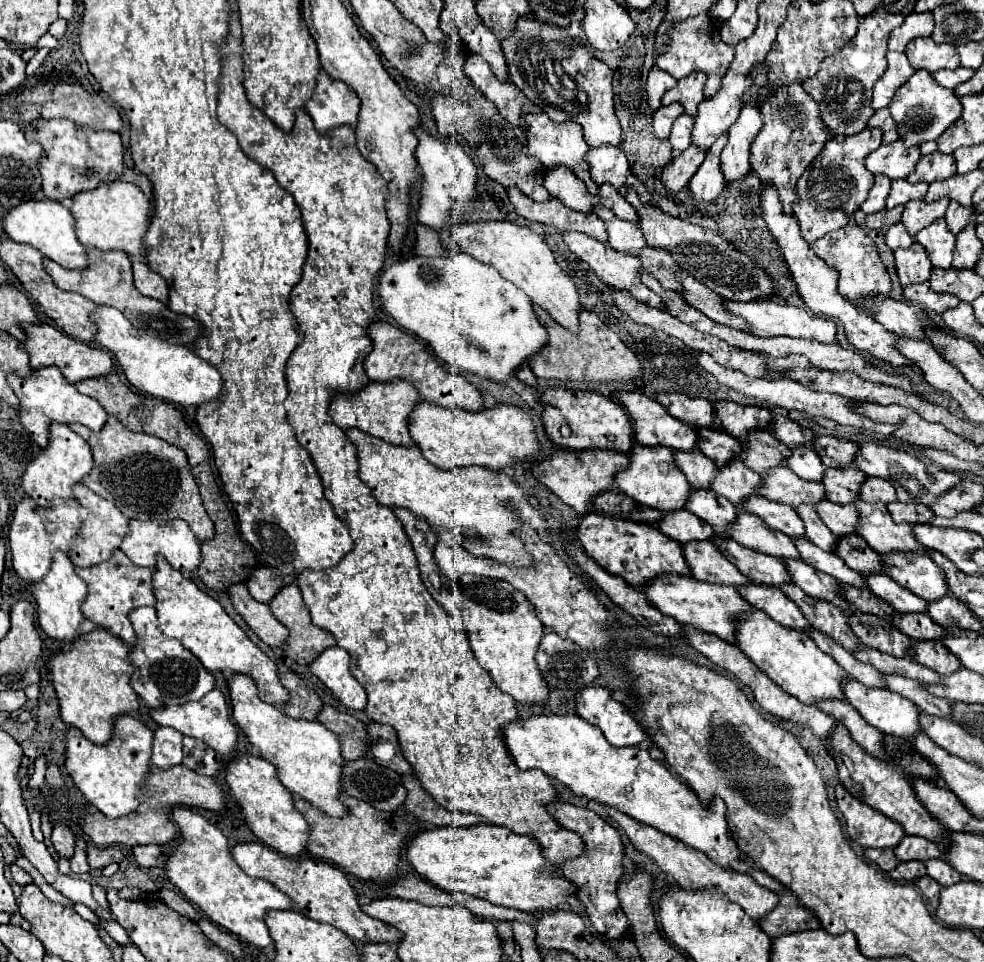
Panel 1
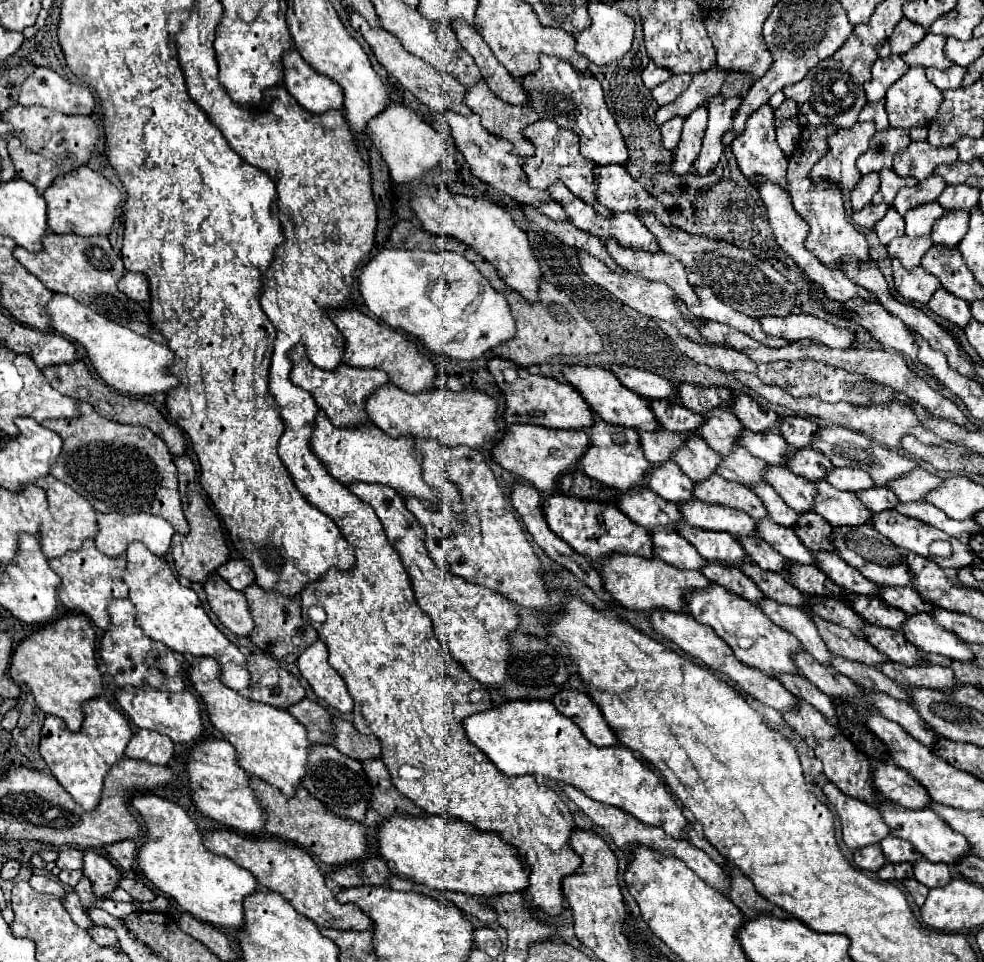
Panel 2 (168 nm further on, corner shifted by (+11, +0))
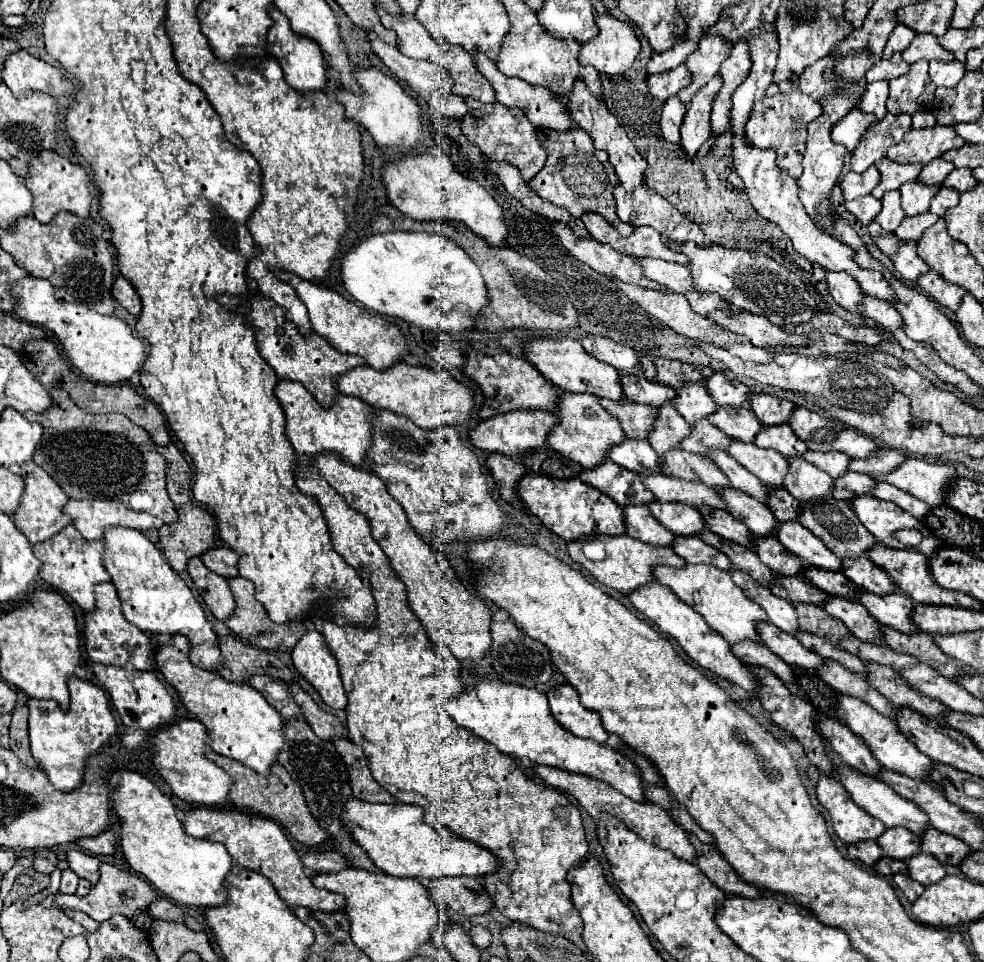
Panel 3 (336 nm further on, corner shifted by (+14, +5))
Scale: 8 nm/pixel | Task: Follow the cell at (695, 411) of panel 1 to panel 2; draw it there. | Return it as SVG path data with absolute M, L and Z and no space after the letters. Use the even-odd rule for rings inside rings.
M612 365L612 373L622 381L624 387L638 393L646 401L654 401L654 399L676 401L676 387L670 381L656 377L650 371L640 371L634 367L624 367L624 365Z

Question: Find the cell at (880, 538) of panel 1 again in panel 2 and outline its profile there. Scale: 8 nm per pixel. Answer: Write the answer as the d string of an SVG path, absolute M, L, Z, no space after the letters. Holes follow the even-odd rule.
M818 481L818 497L816 497L816 513L822 515L830 525L840 527L856 527L866 525L872 513L864 509L864 503L858 501L856 493L838 491L828 481Z

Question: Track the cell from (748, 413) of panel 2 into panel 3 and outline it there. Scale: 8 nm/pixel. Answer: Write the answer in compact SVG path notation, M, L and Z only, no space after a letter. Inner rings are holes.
M713 372L709 378L703 380L703 384L705 384L709 396L713 396L713 400L717 400L717 404L721 404L721 406L739 408L739 406L749 404L751 390L737 380L727 378L723 372Z

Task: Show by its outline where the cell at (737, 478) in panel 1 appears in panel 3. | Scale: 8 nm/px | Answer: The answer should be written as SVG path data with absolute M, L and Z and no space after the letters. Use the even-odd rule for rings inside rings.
M663 404L661 408L657 408L657 412L659 416L653 428L649 430L651 434L647 440L657 454L663 454L671 448L677 448L679 440L689 434L691 426L685 424L685 420L681 418L681 414L675 410L673 404Z

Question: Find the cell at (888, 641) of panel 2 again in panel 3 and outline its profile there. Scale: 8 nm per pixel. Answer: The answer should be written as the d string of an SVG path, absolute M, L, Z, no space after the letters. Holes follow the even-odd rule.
M829 596L829 600L825 600L821 608L829 616L839 618L853 636L867 640L867 642L881 640L881 624L877 624L877 620L873 620L873 616L857 600Z

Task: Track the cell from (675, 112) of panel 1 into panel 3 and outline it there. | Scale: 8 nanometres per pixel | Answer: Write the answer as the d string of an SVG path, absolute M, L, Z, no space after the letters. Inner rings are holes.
M719 36L701 38L697 52L693 52L685 62L689 70L695 70L693 84L679 92L679 98L685 104L691 102L691 98L695 96L695 90L703 88L717 74L721 62L729 56L729 52L731 52L731 44L725 44L725 40L721 40Z

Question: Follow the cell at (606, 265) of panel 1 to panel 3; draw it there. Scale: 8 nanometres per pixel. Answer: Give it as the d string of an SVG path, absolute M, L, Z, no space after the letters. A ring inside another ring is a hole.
M615 280L615 284L619 286L619 290L621 290L625 296L629 296L629 298L631 298L633 302L637 302L645 312L649 312L651 316L655 316L657 320L661 320L663 324L667 324L667 326L669 326L673 332L677 332L677 334L683 334L683 336L693 338L693 340L701 340L701 342L715 344L715 346L725 348L725 350L729 350L731 354L743 358L743 360L751 360L751 362L757 362L757 364L765 364L765 362L773 360L773 354L771 354L771 352L767 352L767 350L763 350L763 348L757 348L757 346L751 346L751 342L749 342L745 336L733 334L733 332L725 330L723 326L719 326L717 322L713 322L711 318L705 318L705 316L697 314L697 312L689 306L689 302L687 302L687 298L685 298L683 294L675 294L675 292L669 292L669 290L667 290L667 292L647 290L647 288L633 286L633 284L623 284L623 282L617 282L617 280Z

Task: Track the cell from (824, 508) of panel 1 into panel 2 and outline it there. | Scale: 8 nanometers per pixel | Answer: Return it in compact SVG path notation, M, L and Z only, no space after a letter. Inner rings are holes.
M770 465L766 471L766 481L776 489L776 493L796 511L812 513L812 501L816 499L816 485L804 477L794 475L786 467Z

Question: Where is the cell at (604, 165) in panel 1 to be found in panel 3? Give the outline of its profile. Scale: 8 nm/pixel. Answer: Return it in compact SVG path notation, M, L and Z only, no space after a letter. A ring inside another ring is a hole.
M617 186L615 188L615 202L617 202L617 214L623 222L627 224L633 224L633 226L651 226L655 228L661 236L665 236L667 240L673 240L673 242L695 242L697 246L707 246L707 238L703 234L703 230L695 224L695 222L689 222L681 212L677 212L663 196L651 192L647 186L643 188L637 188L635 192L625 192L625 188Z

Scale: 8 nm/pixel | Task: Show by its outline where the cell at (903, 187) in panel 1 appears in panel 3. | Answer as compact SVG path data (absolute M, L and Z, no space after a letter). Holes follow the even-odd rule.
M887 158L877 160L875 166L881 172L881 182L873 190L875 198L883 198L883 194L889 190L899 190L901 184L915 180L923 168L921 164L897 164L897 162L887 160Z

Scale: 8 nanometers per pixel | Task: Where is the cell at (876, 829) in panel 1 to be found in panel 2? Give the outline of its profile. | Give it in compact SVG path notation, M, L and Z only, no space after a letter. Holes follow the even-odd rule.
M826 783L824 795L836 807L842 823L842 839L850 849L862 849L880 843L890 835L888 825L880 817L880 811L864 801L844 795L836 785Z

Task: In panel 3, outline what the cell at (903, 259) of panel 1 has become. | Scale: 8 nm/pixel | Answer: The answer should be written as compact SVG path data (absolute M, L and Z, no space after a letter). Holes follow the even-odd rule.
M925 212L923 216L905 216L903 222L899 224L899 228L895 230L895 236L899 236L901 240L919 240L921 234L925 232L925 228L933 226L937 220L937 216L933 216L931 212Z

